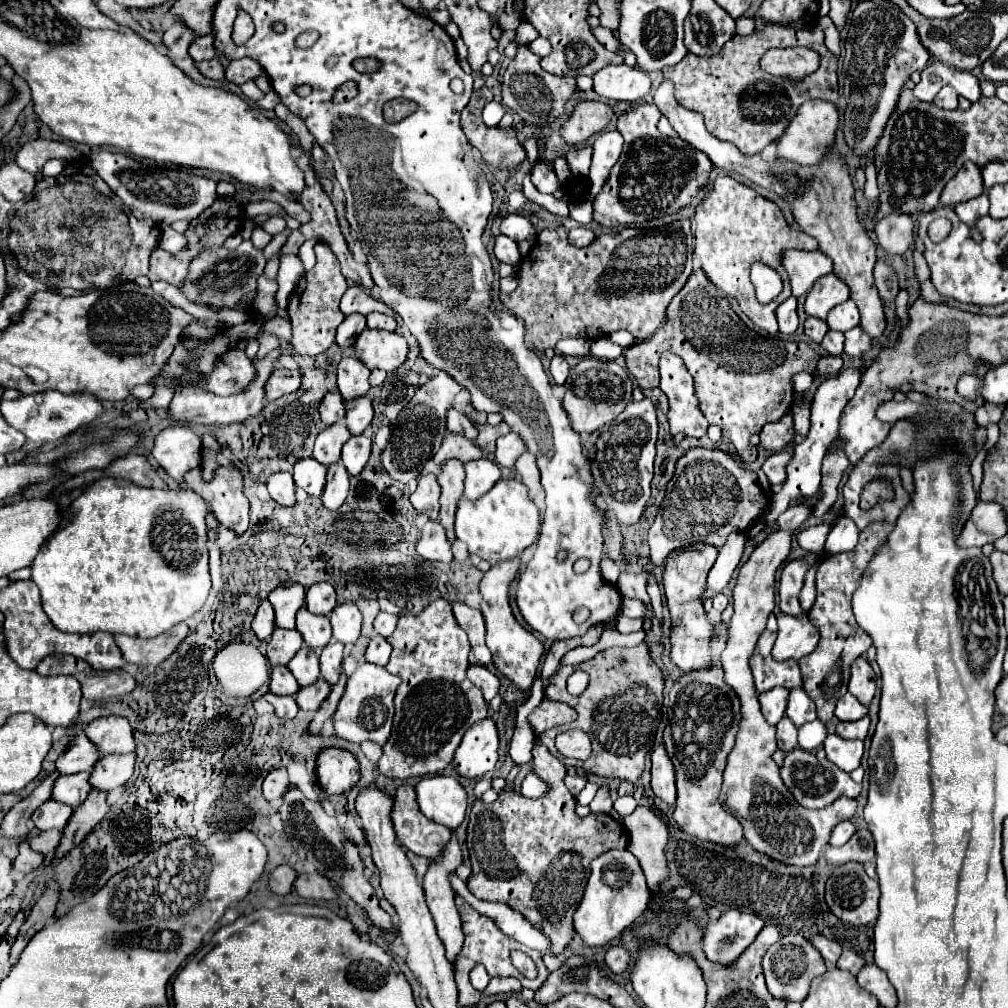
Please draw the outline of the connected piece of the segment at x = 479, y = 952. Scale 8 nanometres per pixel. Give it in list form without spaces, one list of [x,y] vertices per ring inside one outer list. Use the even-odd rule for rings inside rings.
[[[457,896],[455,902],[457,902],[457,910],[459,910],[459,914],[461,914],[461,920],[463,920],[463,934],[465,934],[463,950],[457,954],[457,960],[455,960],[455,982],[457,982],[459,1004],[461,1004],[461,1006],[473,1006],[473,1004],[477,1004],[477,992],[473,994],[473,986],[471,986],[471,982],[467,982],[471,968],[475,968],[477,964],[483,964],[483,966],[489,970],[489,976],[515,976],[515,978],[521,980],[521,984],[523,984],[525,988],[531,988],[531,990],[537,990],[537,988],[547,980],[549,972],[547,972],[547,968],[543,966],[541,954],[539,954],[537,950],[531,950],[531,948],[515,942],[513,938],[505,936],[505,934],[495,926],[495,922],[493,922],[491,918],[477,914],[461,896]],[[511,950],[521,950],[521,952],[525,952],[525,954],[529,954],[529,956],[533,958],[533,962],[537,964],[537,978],[535,978],[535,980],[529,980],[529,978],[525,978],[523,974],[519,974],[519,970],[515,970],[515,966],[511,964],[511,958],[509,958],[509,952],[511,952]]]

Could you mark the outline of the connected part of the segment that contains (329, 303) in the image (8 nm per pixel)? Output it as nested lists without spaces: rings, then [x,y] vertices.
[[[323,242],[315,244],[315,254],[317,254],[315,268],[299,280],[297,290],[293,290],[293,294],[289,296],[289,306],[287,306],[293,324],[293,346],[297,354],[307,354],[307,356],[317,356],[325,352],[335,342],[335,330],[345,318],[343,312],[339,310],[339,300],[347,290],[347,282],[339,270],[337,258]]]

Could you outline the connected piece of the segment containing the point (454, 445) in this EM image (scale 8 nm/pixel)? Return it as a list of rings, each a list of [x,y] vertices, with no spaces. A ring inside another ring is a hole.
[[[445,434],[445,442],[441,444],[439,452],[435,454],[435,464],[441,466],[445,460],[451,460],[451,458],[457,458],[461,460],[463,464],[467,464],[469,460],[477,460],[477,458],[483,458],[483,452],[481,448],[477,448],[471,440],[467,440],[465,436],[459,436],[459,434]]]

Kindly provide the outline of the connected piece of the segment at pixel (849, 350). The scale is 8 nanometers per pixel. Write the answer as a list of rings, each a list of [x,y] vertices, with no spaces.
[[[857,326],[849,332],[845,332],[845,354],[859,356],[871,348],[871,338],[865,336],[865,332]]]

